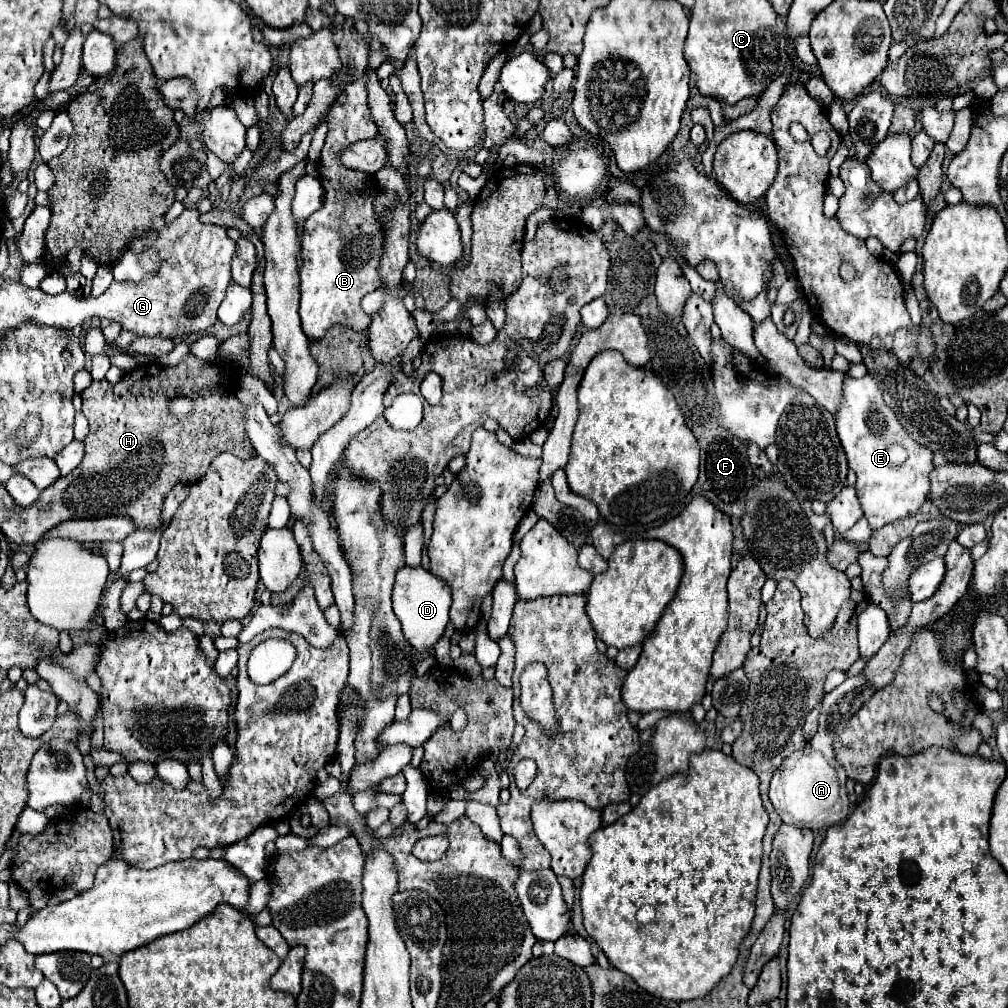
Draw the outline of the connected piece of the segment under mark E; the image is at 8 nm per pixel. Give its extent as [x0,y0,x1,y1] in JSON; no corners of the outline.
[835,376,933,530]

